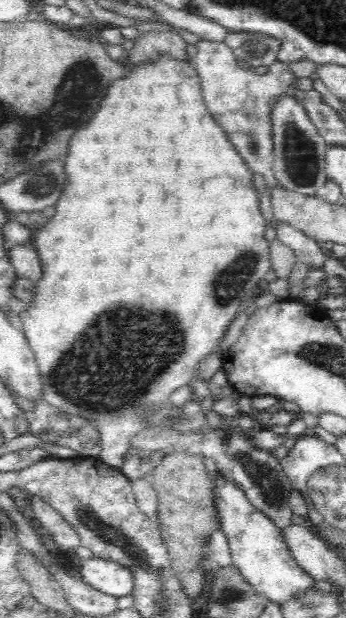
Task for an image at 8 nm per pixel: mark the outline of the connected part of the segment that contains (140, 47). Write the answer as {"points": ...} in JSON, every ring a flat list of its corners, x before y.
{"points":[[149,31,135,41,134,47,126,55,126,61,130,64,143,63,159,59,159,55,170,55,173,59,191,63,186,47,185,40,176,31]]}

